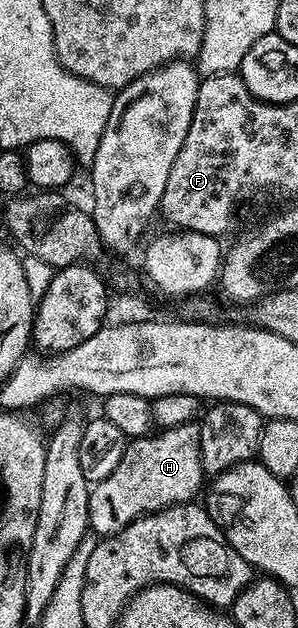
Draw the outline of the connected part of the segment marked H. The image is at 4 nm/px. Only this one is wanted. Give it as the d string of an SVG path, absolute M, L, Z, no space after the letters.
M198 423L165 428L132 439L125 454L121 454L121 462L117 462L117 470L90 489L87 519L90 531L99 538L115 536L142 516L194 501L199 487L200 492L204 487L203 480L205 484Z

